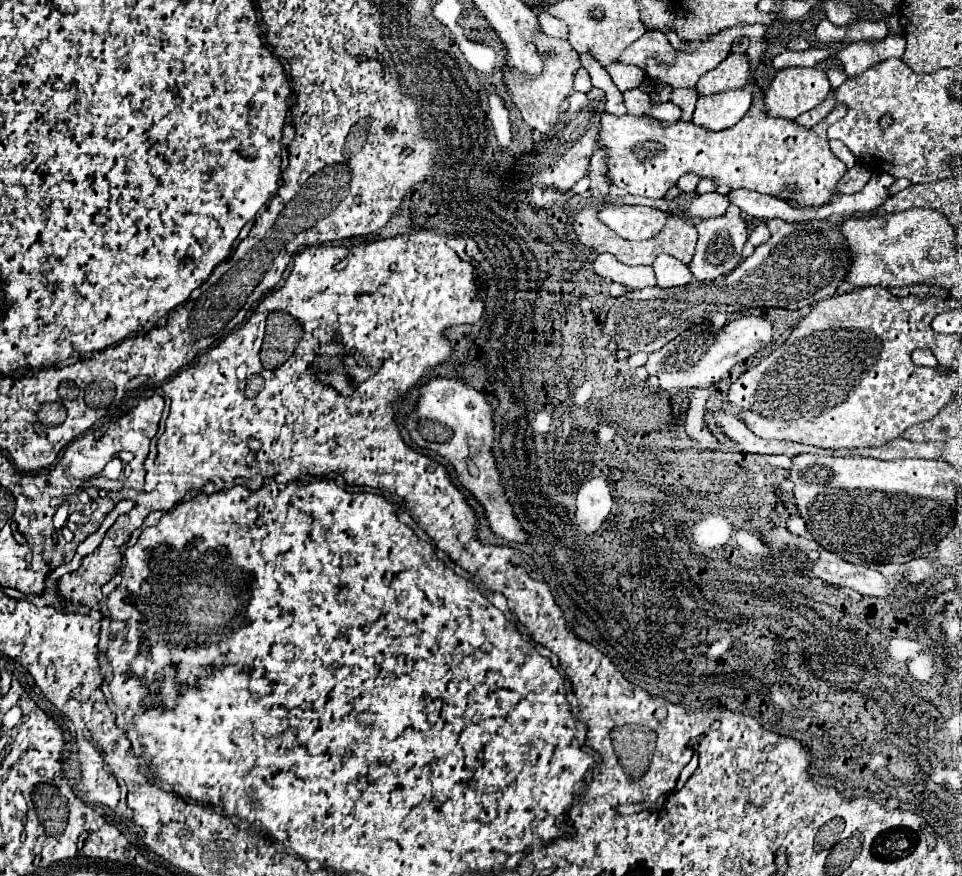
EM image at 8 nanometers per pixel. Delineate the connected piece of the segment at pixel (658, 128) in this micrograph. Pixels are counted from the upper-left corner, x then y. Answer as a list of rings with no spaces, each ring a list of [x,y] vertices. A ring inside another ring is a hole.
[[[754,86],[754,100],[746,118],[722,132],[708,132],[684,122],[666,124],[648,116],[610,118],[602,114],[598,146],[606,150],[608,180],[626,194],[664,198],[682,174],[694,172],[700,178],[712,176],[718,184],[730,188],[746,188],[770,196],[788,196],[782,186],[796,184],[798,192],[794,196],[800,206],[818,208],[826,204],[846,172],[846,166],[828,146],[826,130],[846,114],[846,106],[834,106],[820,124],[806,130],[790,120],[766,116],[762,104],[762,90]]]

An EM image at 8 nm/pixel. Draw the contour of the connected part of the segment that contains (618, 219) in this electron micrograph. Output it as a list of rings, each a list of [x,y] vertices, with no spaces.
[[[644,206],[600,208],[600,220],[626,240],[648,240],[666,224],[666,214]]]

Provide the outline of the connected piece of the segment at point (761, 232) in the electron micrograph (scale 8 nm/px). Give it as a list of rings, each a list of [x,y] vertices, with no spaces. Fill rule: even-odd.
[[[762,222],[762,224],[758,224],[752,232],[750,232],[750,242],[754,244],[754,246],[758,246],[758,244],[762,244],[762,242],[766,242],[770,238],[770,232],[768,232],[768,228],[766,228],[766,224]]]

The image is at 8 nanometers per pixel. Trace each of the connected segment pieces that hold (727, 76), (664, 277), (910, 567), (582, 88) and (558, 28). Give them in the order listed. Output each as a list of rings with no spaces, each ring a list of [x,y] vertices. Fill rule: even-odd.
[[[730,54],[718,68],[710,70],[698,80],[698,94],[718,94],[748,84],[748,62],[744,54]]]
[[[658,256],[652,264],[654,274],[656,274],[656,284],[660,288],[672,288],[672,286],[684,286],[692,280],[690,270],[686,264],[676,260],[674,256]]]
[[[914,560],[914,562],[910,562],[910,564],[904,564],[906,566],[906,570],[904,570],[904,574],[902,574],[902,580],[904,582],[908,582],[908,584],[918,584],[918,582],[922,582],[924,578],[928,578],[936,568],[932,568],[930,566],[932,562],[928,560]]]
[[[578,68],[576,78],[574,78],[574,90],[576,90],[576,92],[588,92],[590,88],[592,88],[592,84],[590,84],[588,72],[586,72],[584,68]]]
[[[542,12],[536,18],[538,18],[538,26],[544,34],[556,36],[556,38],[566,38],[566,24],[562,24],[562,20],[556,20],[548,12]]]

